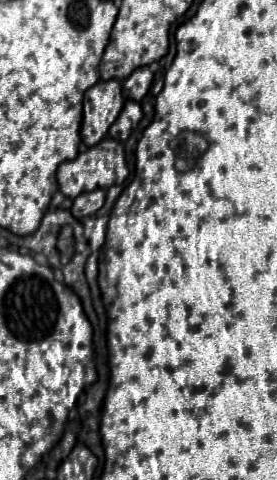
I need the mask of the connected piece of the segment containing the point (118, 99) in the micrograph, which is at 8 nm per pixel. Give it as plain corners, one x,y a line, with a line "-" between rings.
99,81
89,91
85,91
83,99
83,123
81,123
81,139
87,147
97,145
117,115
123,109
123,91
121,83
111,81

